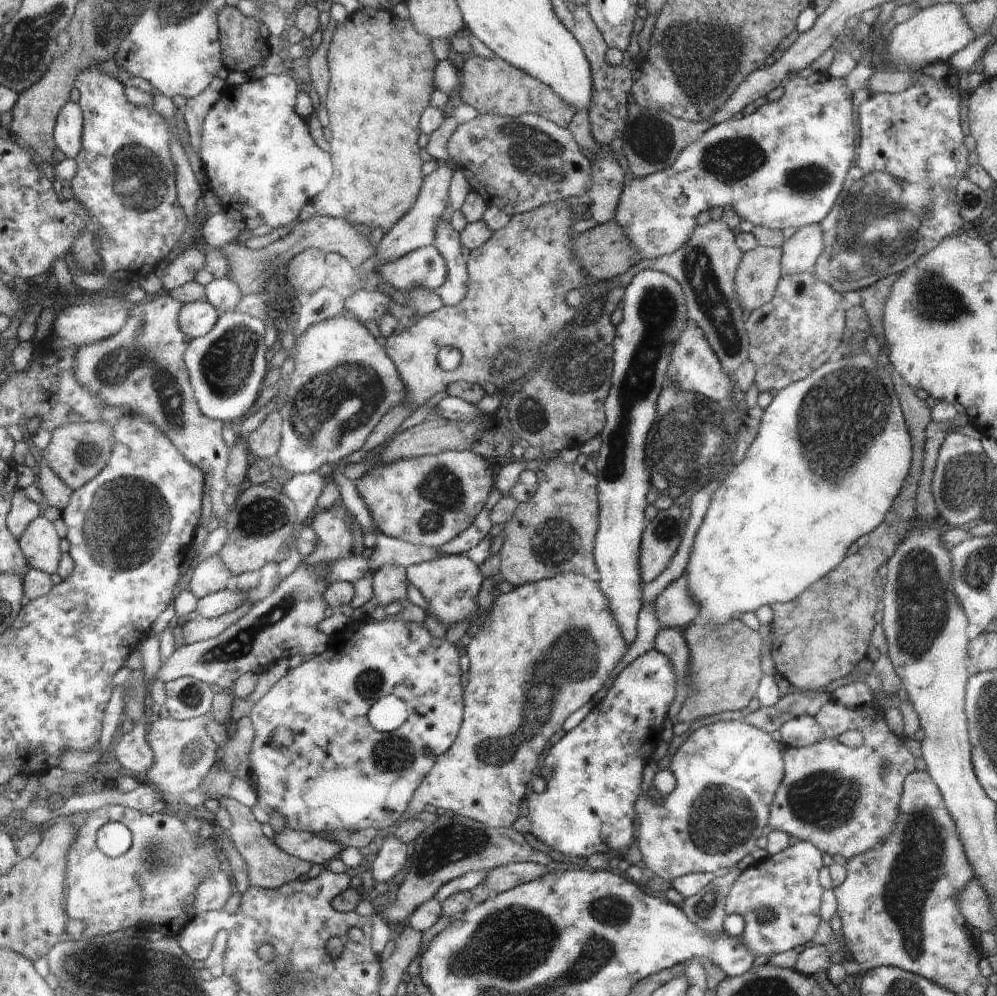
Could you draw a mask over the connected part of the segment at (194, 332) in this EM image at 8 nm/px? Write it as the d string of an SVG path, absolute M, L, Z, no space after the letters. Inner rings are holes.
M197 301L185 306L181 313L181 326L191 339L206 337L219 324L222 312L218 311L209 301Z

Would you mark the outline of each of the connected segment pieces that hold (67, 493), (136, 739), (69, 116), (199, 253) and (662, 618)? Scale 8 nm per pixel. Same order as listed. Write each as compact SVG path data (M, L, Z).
M45 461L39 465L36 486L43 492L43 504L54 506L62 512L70 506L75 492Z
M147 713L132 732L121 734L114 750L110 751L126 768L142 779L155 766L154 748L149 744L149 733L154 718Z
M70 102L60 114L55 140L68 159L78 159L83 150L85 136L85 113L81 104Z
M200 248L184 250L179 257L170 264L166 276L163 278L164 291L170 294L186 284L195 282L199 273L208 265L208 256Z
M686 575L666 586L655 599L655 610L661 628L673 627L683 631L699 620L701 607L689 592Z

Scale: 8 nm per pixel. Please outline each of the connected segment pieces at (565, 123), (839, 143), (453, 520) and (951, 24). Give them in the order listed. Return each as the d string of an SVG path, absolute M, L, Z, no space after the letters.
M477 55L468 58L462 66L462 91L459 93L460 104L468 104L480 113L491 113L506 117L520 117L529 113L544 116L561 128L570 128L578 120L578 108L562 101L549 85L543 84L536 77L515 68L499 57L484 59Z
M824 72L813 73L809 78L800 78L796 75L788 80L784 87L786 89L784 96L778 102L767 102L764 106L757 108L756 112L750 116L742 116L726 120L725 123L718 123L702 134L695 142L689 143L680 152L678 159L672 166L668 166L664 171L659 171L643 178L632 178L628 184L625 184L625 189L621 193L620 203L618 204L614 220L616 225L620 225L630 242L637 248L642 259L656 259L665 255L673 254L675 251L682 249L688 243L690 236L696 231L697 216L704 211L712 208L730 208L736 212L736 215L743 221L746 221L752 226L759 225L768 229L784 230L794 227L797 229L822 223L826 219L833 208L836 206L838 194L842 190L844 178L852 166L852 160L856 158L856 148L854 148L854 116L852 116L852 102L850 96L846 94L846 86L844 79L832 80L825 76Z
M445 451L438 455L423 455L403 459L391 464L374 466L357 482L357 490L363 496L374 526L385 536L404 540L414 545L441 547L464 532L474 516L484 508L484 502L492 490L492 472L486 458L469 451Z
M945 3L920 8L915 16L890 28L886 35L889 63L900 69L918 69L933 63L947 62L975 38L975 30L968 23L964 6L966 5Z

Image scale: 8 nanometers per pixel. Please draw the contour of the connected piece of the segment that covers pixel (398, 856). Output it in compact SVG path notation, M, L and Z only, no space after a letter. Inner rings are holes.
M393 831L386 832L378 841L379 852L375 855L370 868L375 882L386 883L401 870L412 846L401 842L394 836Z

